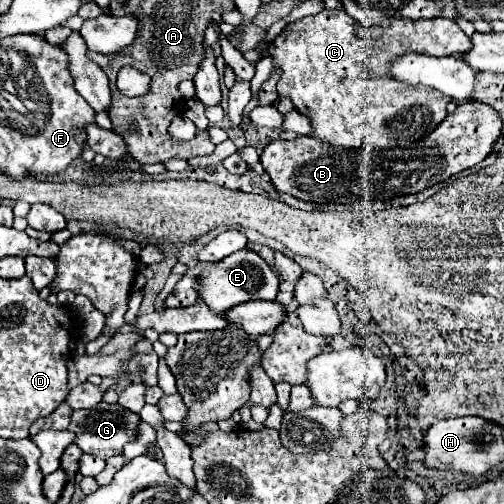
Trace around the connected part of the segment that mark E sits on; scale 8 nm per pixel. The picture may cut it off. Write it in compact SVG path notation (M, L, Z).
M250 249L236 251L236 253L228 255L228 257L224 257L220 263L206 265L198 273L198 279L200 279L200 287L196 289L198 297L210 307L212 313L220 313L220 311L224 313L230 307L252 301L252 299L274 301L274 297L278 293L278 277L276 277L276 273L266 265L266 261L258 253L254 253Z

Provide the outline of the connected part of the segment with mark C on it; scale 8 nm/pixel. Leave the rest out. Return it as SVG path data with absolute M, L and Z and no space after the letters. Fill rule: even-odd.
M344 9L320 11L318 15L302 17L290 25L276 37L276 45L268 47L274 65L282 69L276 91L280 97L290 97L294 107L312 121L314 137L328 141L340 147L398 147L410 145L430 133L438 123L448 115L446 105L448 97L440 91L422 87L422 85L406 85L388 75L388 63L404 51L416 51L426 55L464 55L472 47L470 39L462 33L462 29L452 19L426 19L426 21L400 21L390 19L382 25L364 27L360 21L352 19Z

